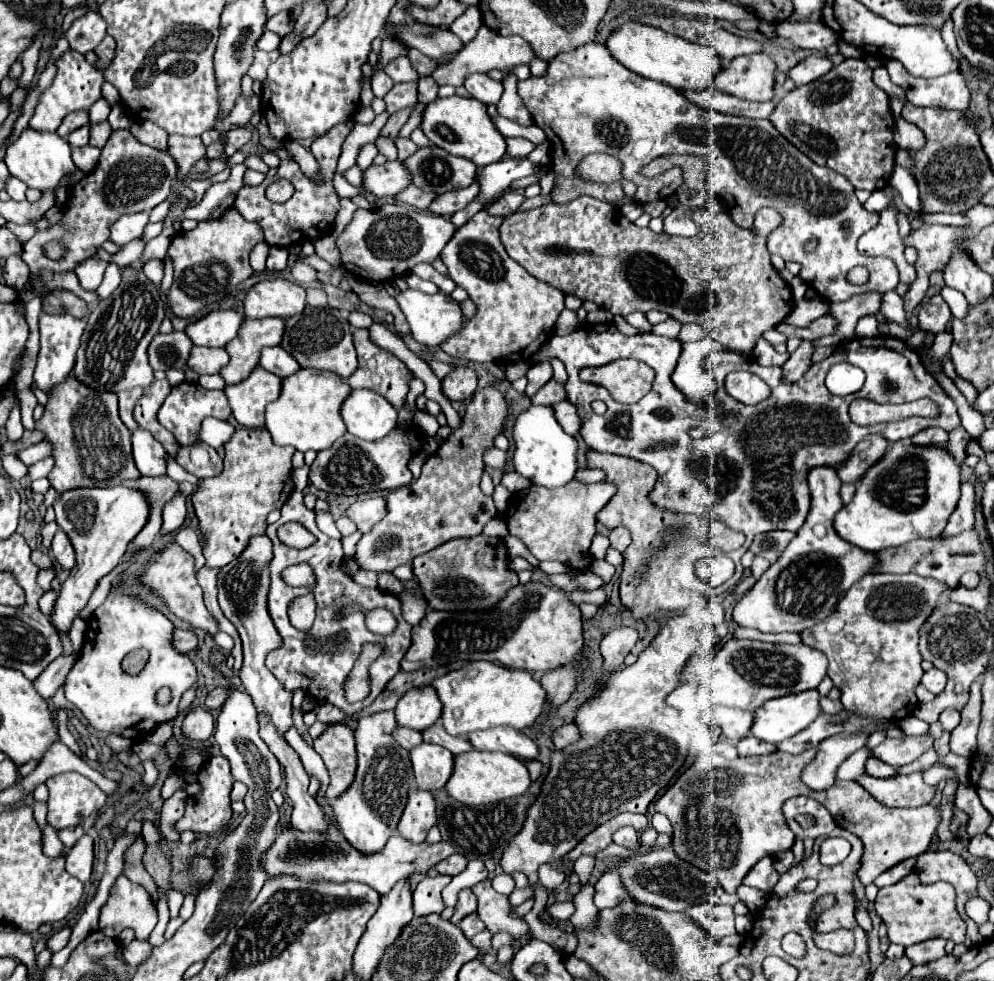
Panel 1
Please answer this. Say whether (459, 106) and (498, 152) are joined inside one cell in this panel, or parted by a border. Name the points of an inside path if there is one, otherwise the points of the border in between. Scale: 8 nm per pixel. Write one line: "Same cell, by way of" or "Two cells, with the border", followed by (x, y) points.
Same cell, by way of (468, 130)

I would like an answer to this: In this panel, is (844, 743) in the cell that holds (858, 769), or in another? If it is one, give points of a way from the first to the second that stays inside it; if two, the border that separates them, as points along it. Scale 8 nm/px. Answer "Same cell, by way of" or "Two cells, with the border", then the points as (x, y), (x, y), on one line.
Two cells, with the border (837, 780), (836, 771), (838, 770), (838, 767), (850, 755), (853, 755), (855, 752), (858, 752), (861, 749), (864, 749)

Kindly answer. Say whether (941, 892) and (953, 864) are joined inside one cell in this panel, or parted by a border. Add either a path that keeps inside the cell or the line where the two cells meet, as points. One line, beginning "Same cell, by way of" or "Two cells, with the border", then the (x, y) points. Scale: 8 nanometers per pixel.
Two cells, with the border (913, 871), (920, 878), (920, 883), (924, 885), (945, 881), (954, 887), (957, 897), (957, 911), (967, 925), (965, 944)

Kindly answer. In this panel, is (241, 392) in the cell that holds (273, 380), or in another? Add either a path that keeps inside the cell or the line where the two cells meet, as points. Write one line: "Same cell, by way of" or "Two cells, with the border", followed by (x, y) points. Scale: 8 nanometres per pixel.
Same cell, by way of (252, 381)

